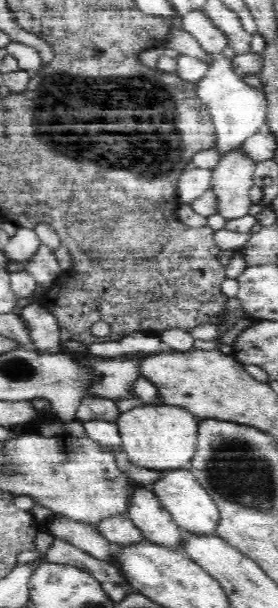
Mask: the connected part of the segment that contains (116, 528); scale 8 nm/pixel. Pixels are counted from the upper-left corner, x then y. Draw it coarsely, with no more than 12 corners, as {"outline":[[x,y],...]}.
{"outline":[[125,516],[102,520],[96,529],[115,547],[146,541]]}

